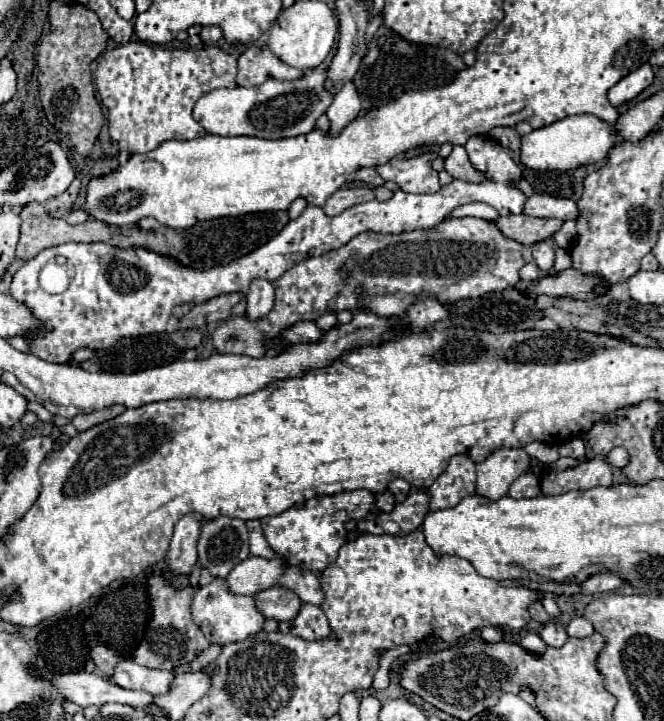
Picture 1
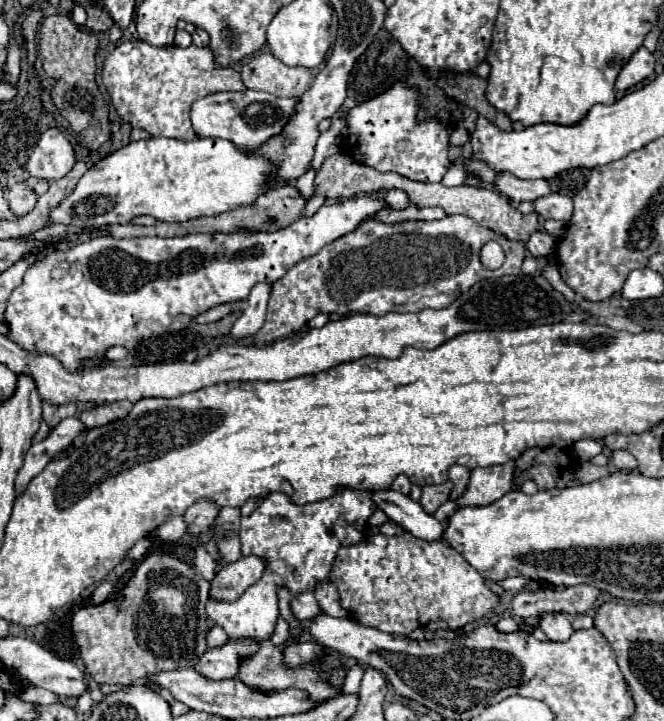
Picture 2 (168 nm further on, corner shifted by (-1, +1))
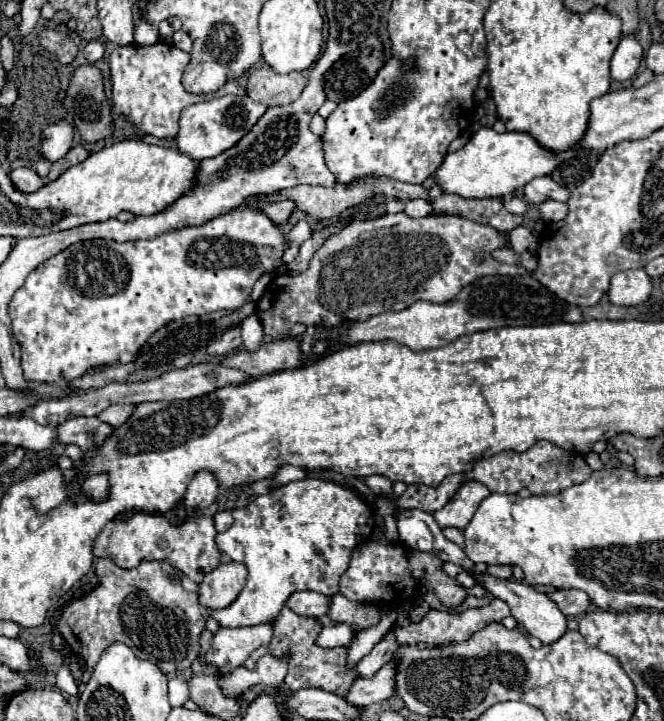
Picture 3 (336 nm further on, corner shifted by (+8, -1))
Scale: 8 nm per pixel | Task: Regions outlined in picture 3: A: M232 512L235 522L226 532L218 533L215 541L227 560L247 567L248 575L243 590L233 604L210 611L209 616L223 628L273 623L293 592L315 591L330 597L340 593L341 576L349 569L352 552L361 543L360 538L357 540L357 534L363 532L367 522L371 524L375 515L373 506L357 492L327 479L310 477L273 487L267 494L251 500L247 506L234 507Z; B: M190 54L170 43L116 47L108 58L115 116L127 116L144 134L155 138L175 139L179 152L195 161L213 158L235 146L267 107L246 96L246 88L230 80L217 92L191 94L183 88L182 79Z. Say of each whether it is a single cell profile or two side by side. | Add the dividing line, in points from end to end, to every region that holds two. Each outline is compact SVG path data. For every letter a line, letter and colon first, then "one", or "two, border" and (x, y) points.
A: one
B: two, border (245, 95), (226, 94), (187, 106), (179, 115), (178, 130), (175, 138)

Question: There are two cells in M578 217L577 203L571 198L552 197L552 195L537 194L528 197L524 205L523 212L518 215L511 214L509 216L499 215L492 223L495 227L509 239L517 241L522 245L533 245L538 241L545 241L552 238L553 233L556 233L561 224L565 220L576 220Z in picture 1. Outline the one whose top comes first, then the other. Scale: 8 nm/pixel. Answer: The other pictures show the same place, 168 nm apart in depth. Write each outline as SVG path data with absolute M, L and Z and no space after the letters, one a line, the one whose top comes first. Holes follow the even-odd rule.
M537 194L528 197L523 208L525 215L547 219L576 220L578 217L577 203L571 198L552 197L552 195Z
M522 212L518 215L499 215L492 223L505 237L513 239L513 241L517 241L522 245L530 246L533 243L538 243L538 241L551 239L553 233L556 233L561 228L563 221L530 217L530 215L525 215Z

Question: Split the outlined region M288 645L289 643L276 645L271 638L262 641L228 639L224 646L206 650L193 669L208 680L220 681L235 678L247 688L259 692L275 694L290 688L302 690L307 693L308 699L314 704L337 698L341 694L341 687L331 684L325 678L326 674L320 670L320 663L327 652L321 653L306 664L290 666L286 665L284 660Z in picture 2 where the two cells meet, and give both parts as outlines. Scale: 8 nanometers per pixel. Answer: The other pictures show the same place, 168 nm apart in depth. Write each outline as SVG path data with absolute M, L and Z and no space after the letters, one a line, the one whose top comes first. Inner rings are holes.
M271 638L259 641L259 648L256 653L240 659L239 668L235 679L245 684L247 688L259 692L275 694L290 688L302 690L307 693L308 699L314 704L337 698L341 694L341 687L334 686L325 678L325 673L320 670L320 663L324 660L327 652L321 653L316 658L307 661L306 664L290 666L285 663L285 651L289 643L280 645L274 644Z
M228 639L224 646L206 650L193 669L208 680L220 681L235 678L240 659L256 653L258 648L259 641L256 640Z

